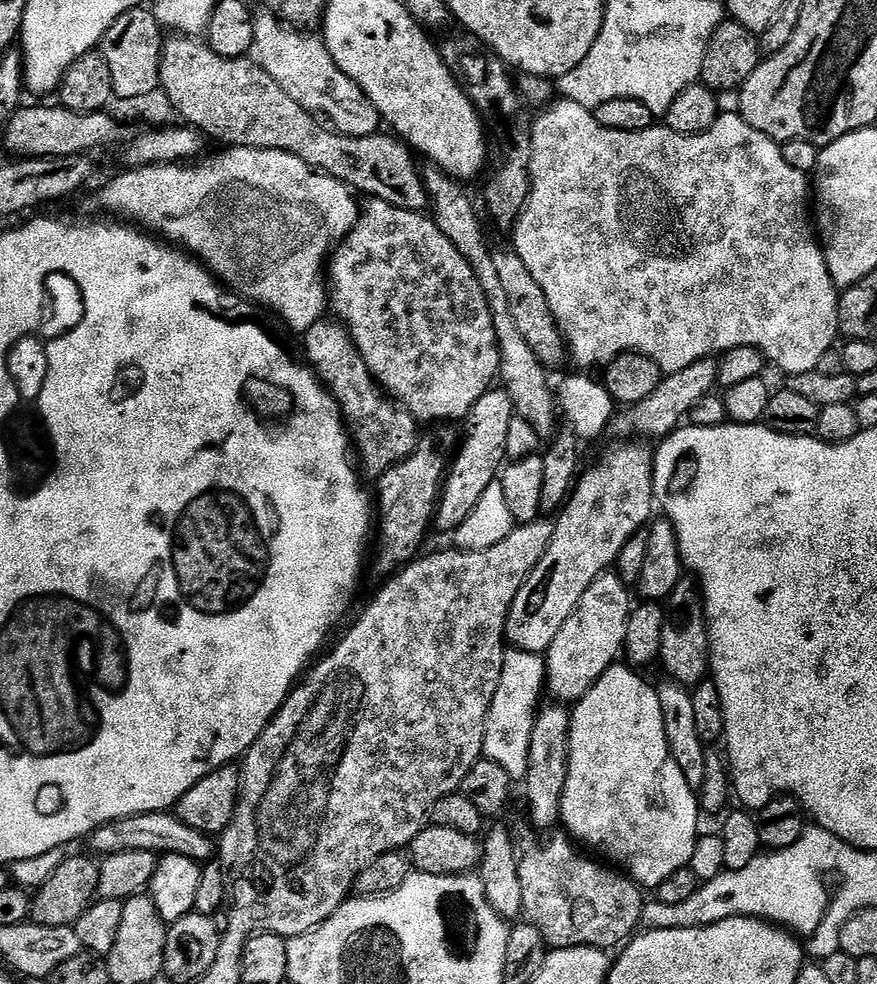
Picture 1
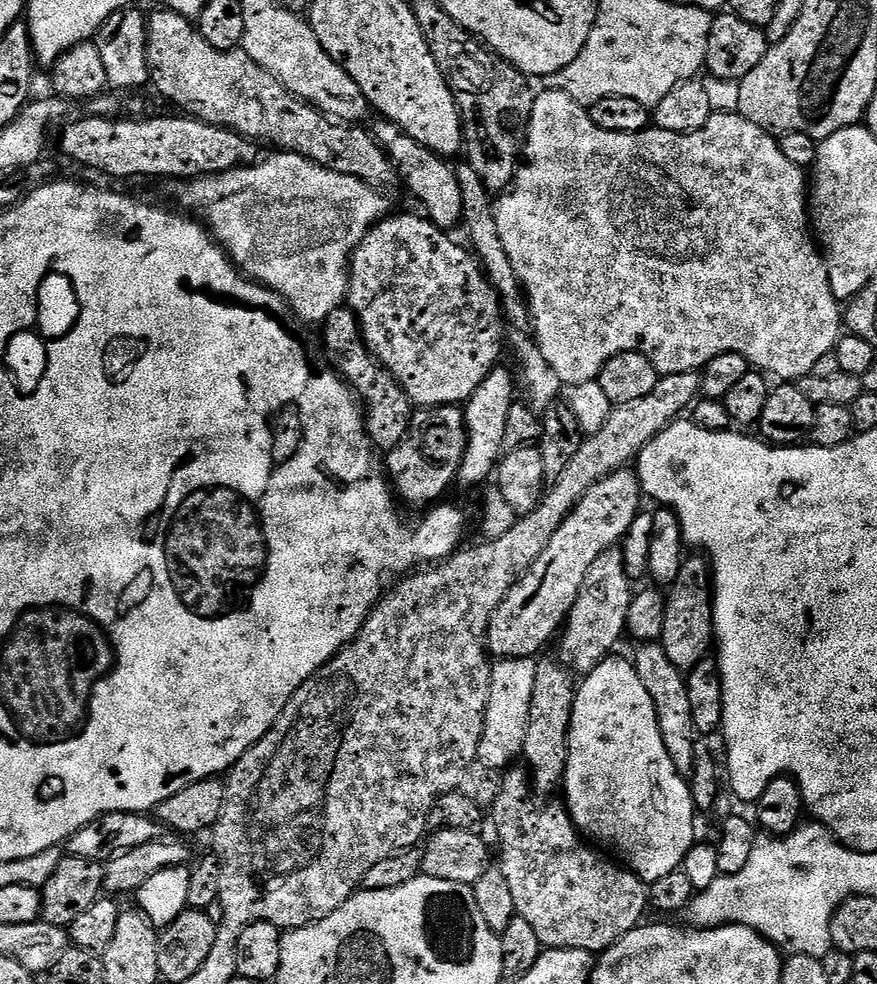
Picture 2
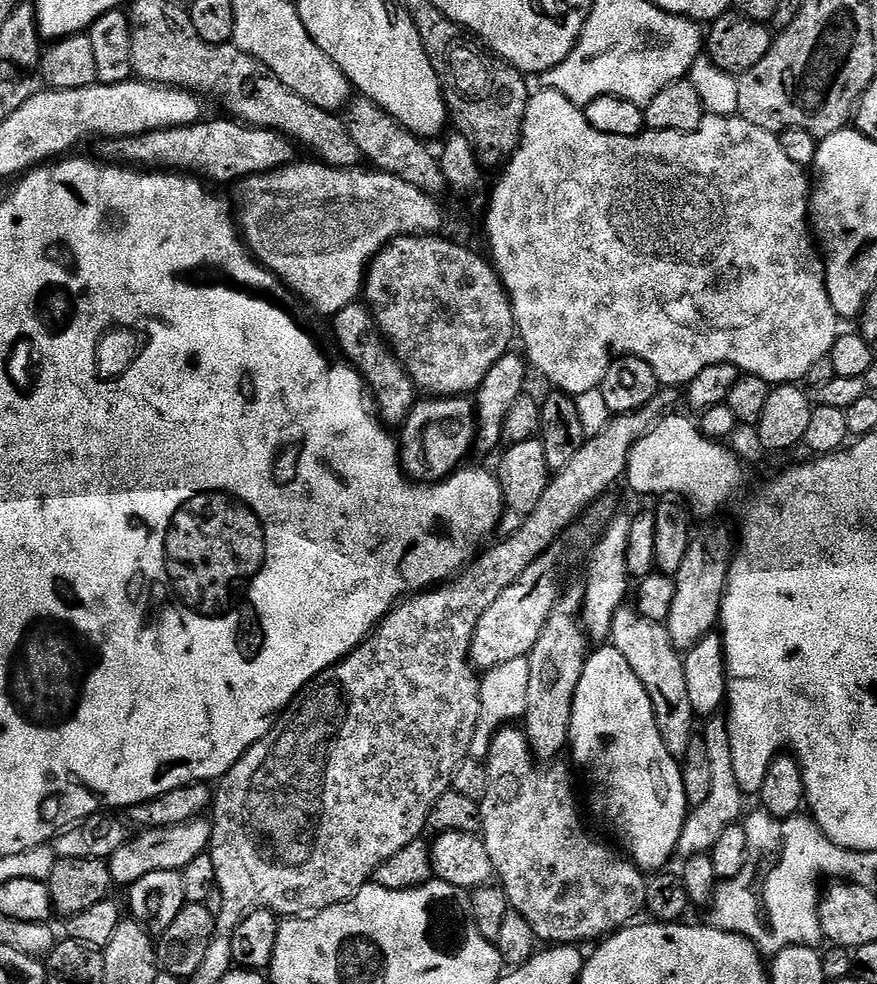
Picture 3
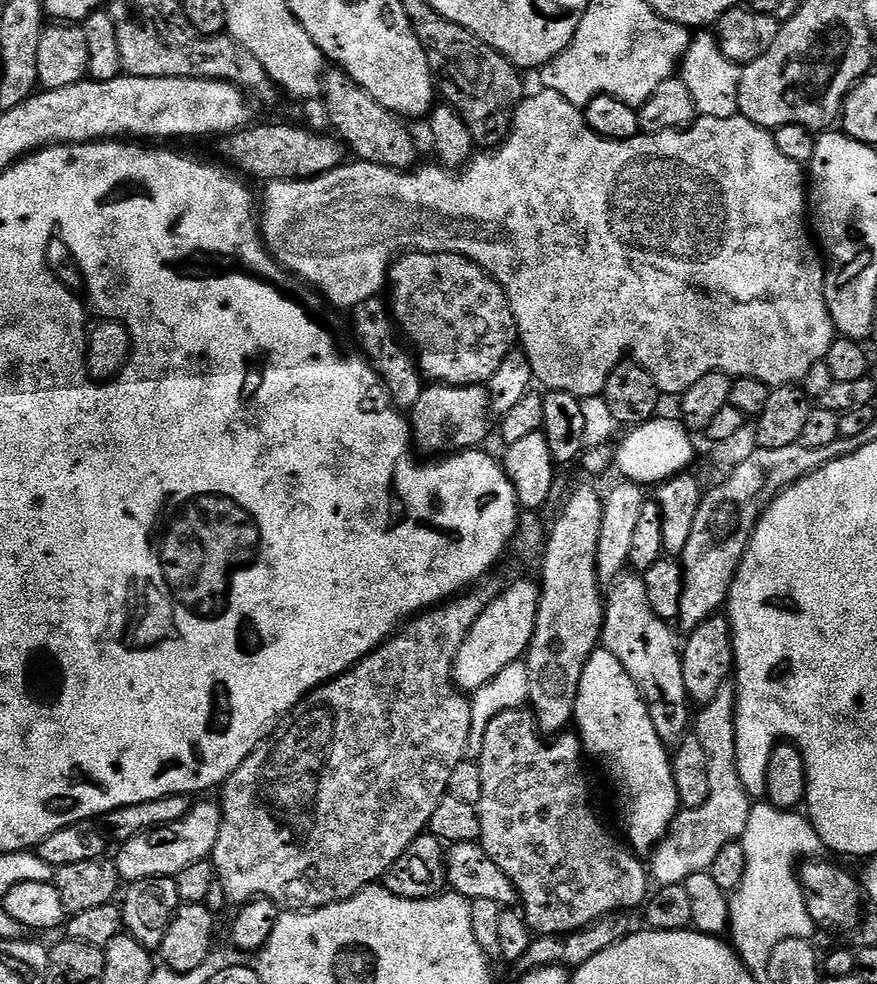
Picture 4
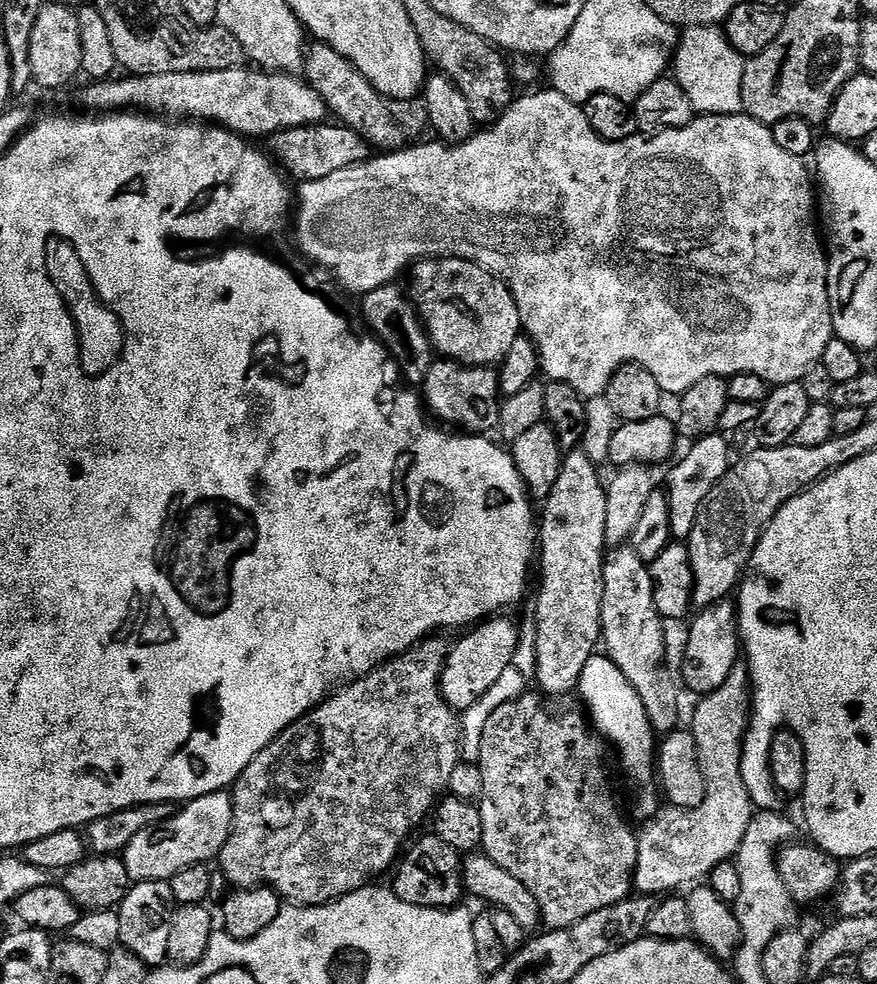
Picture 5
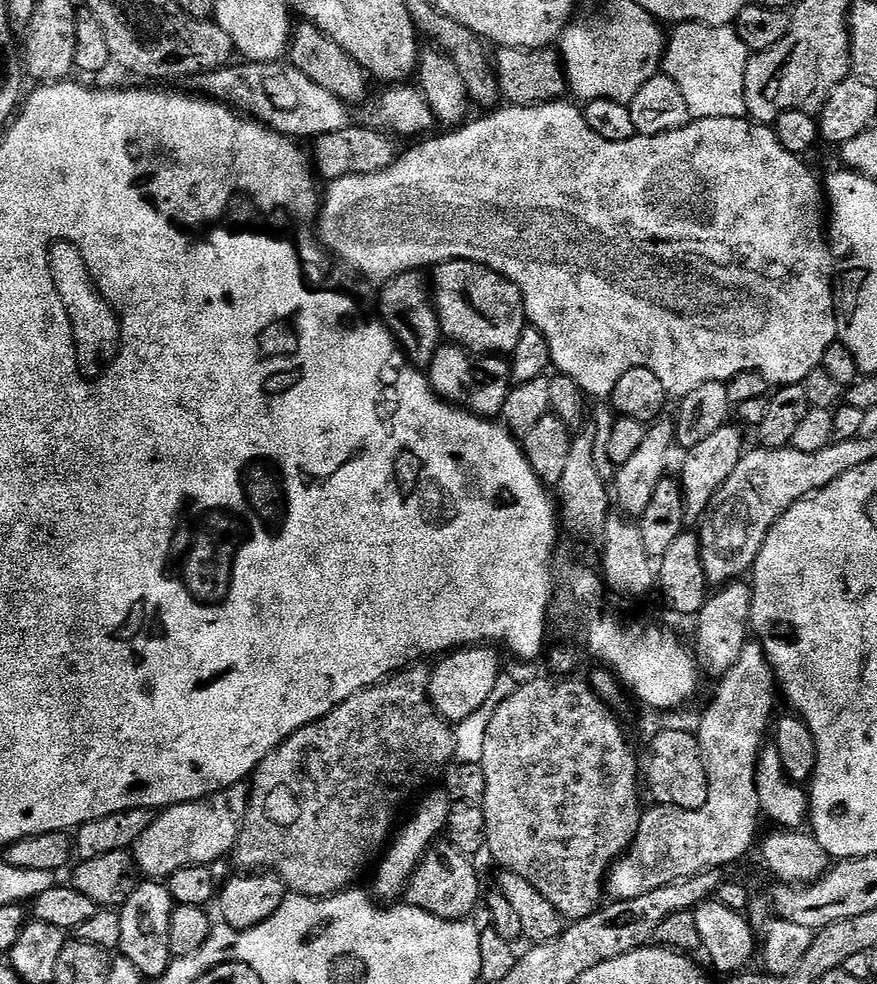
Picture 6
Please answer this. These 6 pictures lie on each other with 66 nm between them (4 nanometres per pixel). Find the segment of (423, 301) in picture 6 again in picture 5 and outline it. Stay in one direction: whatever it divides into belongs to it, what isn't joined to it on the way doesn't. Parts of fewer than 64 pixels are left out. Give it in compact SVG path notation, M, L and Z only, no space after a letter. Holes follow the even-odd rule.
M393 282L386 286L378 286L378 290L363 293L364 320L367 331L371 332L381 344L385 353L396 359L400 372L409 380L412 386L423 385L426 374L430 374L430 366L434 359L432 340L428 336L420 317L416 314L416 306L412 303L409 293L399 288L399 283Z

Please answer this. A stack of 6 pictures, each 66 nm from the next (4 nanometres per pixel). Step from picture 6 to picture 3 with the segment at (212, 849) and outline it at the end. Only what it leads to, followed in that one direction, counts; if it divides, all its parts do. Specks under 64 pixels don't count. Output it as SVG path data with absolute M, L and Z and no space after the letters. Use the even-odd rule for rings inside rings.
M197 818L173 828L150 828L136 835L128 839L126 846L122 846L122 850L118 850L107 861L113 885L133 884L138 882L138 878L146 878L146 874L154 874L154 870L180 872L190 866L194 858L209 851L212 843L212 822L208 818Z

